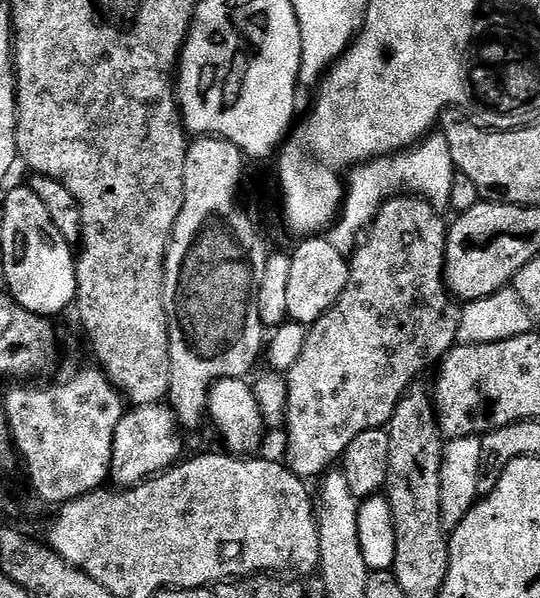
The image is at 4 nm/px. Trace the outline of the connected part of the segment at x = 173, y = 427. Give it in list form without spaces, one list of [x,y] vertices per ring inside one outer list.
[[[171,406],[132,407],[124,414],[122,421],[118,421],[118,429],[114,433],[111,482],[120,489],[136,487],[177,466],[185,454],[180,434],[182,428]]]

